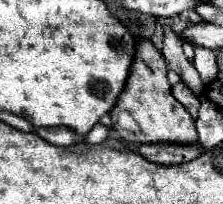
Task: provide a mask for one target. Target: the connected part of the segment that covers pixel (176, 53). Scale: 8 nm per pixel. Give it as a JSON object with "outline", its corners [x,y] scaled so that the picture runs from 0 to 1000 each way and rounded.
{"outline":[[[762,132],[735,142],[726,270],[735,270],[735,299],[744,299],[753,343],[789,348],[807,368],[807,387],[834,407],[861,451],[888,475],[901,471],[915,451],[915,407],[888,348],[870,338],[870,319],[825,270],[825,250],[816,250],[816,191]]]}

